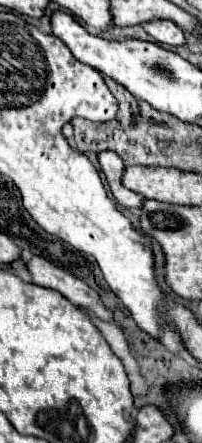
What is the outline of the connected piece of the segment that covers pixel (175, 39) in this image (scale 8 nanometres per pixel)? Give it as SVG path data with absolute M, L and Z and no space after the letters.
M146 21L142 25L146 33L154 37L154 41L164 45L184 45L184 33L174 21Z

